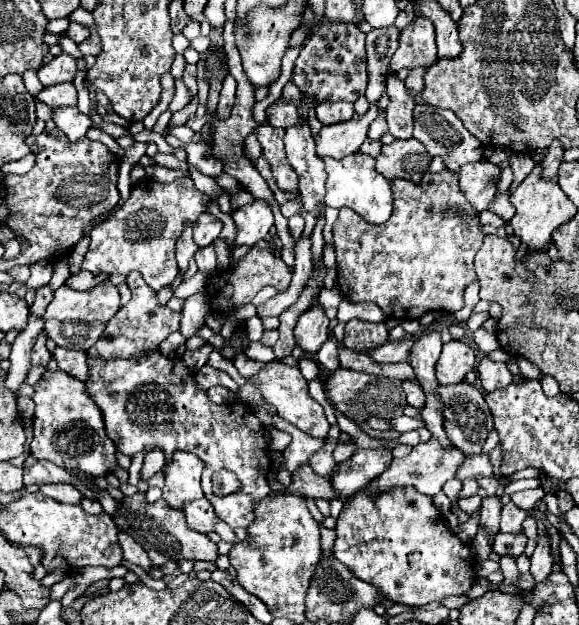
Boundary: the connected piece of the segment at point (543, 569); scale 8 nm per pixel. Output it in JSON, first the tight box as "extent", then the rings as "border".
{"extent":[530,536,552,582],"border":[[[540,536],[538,546],[536,546],[530,562],[532,562],[530,574],[534,576],[536,582],[550,576],[550,572],[552,572],[552,556],[550,556],[550,540],[546,536]]]}

